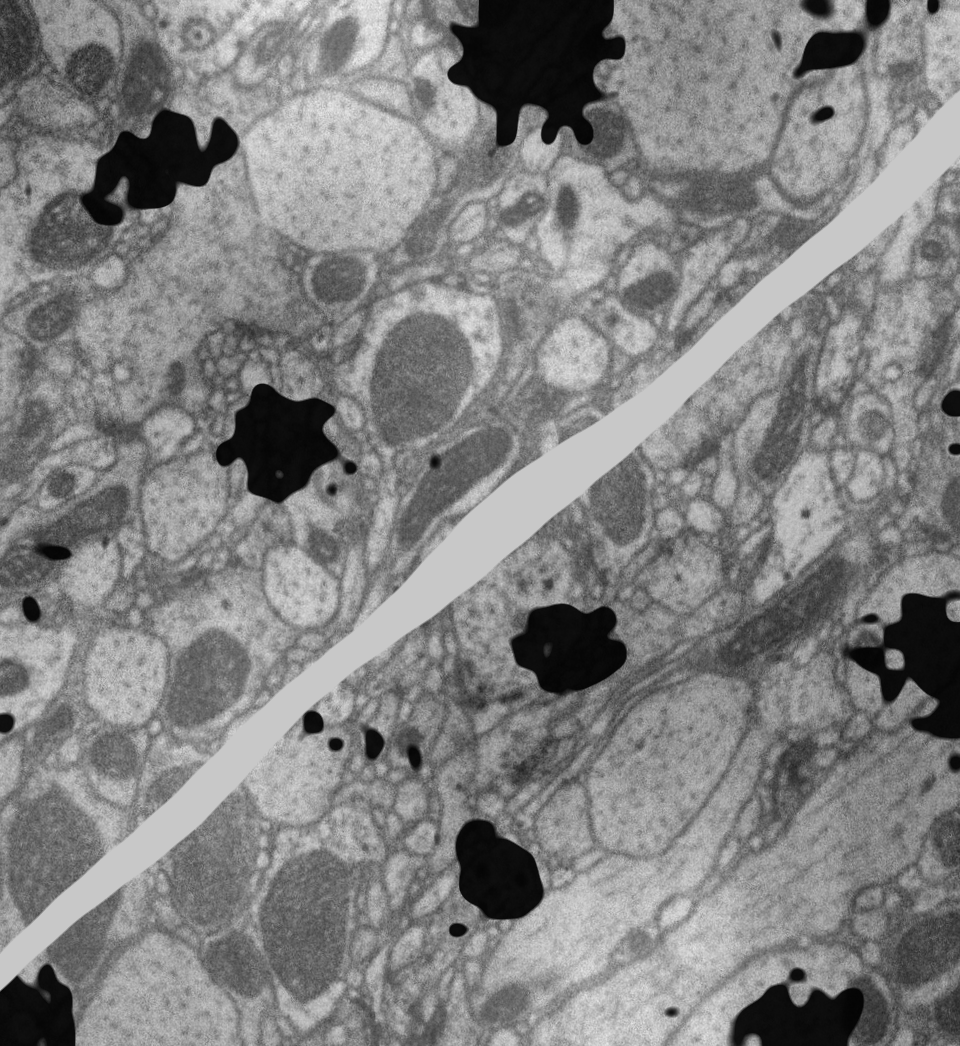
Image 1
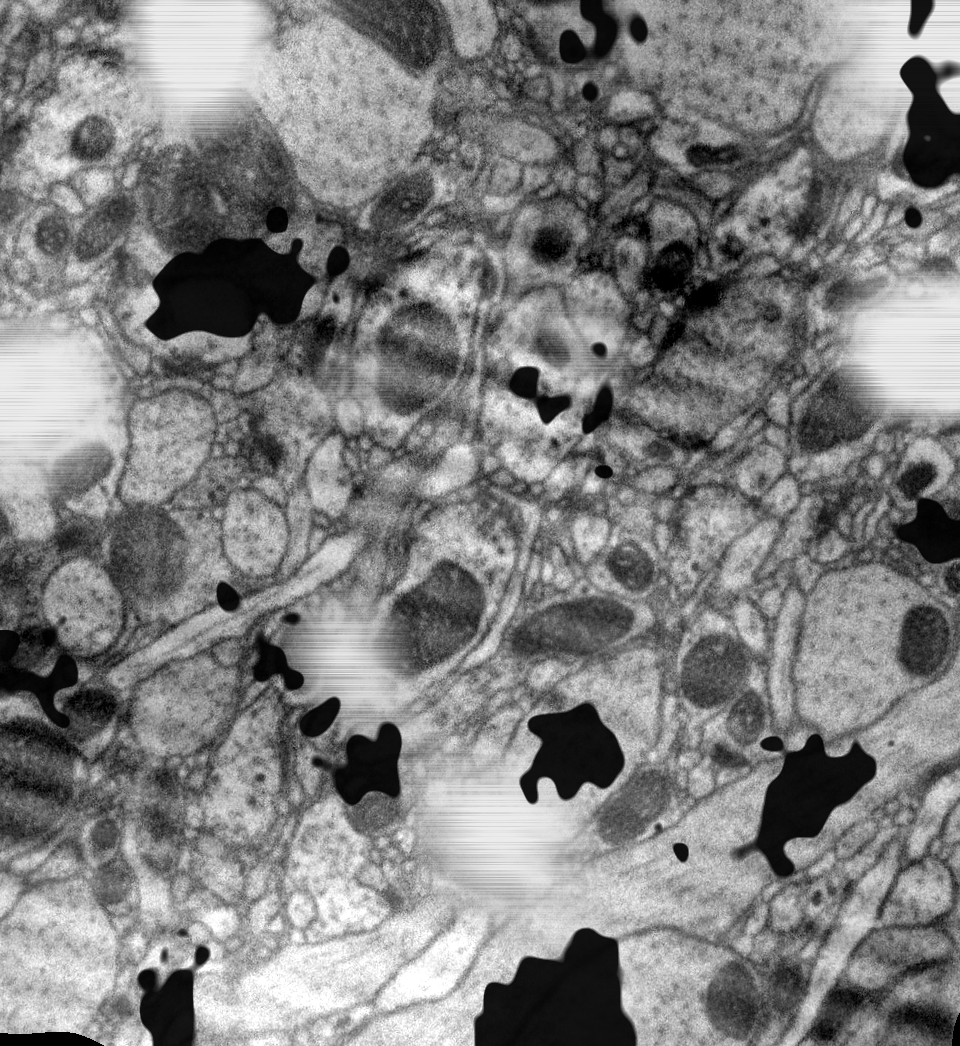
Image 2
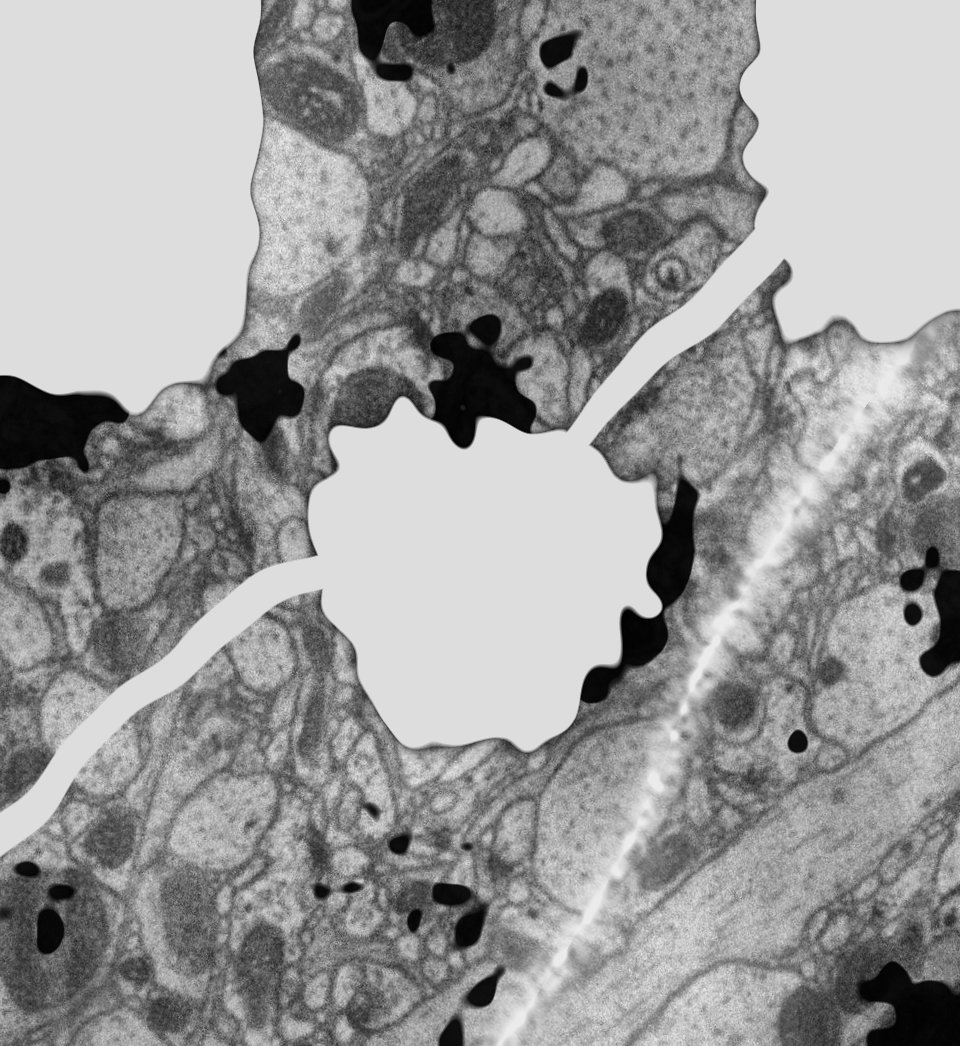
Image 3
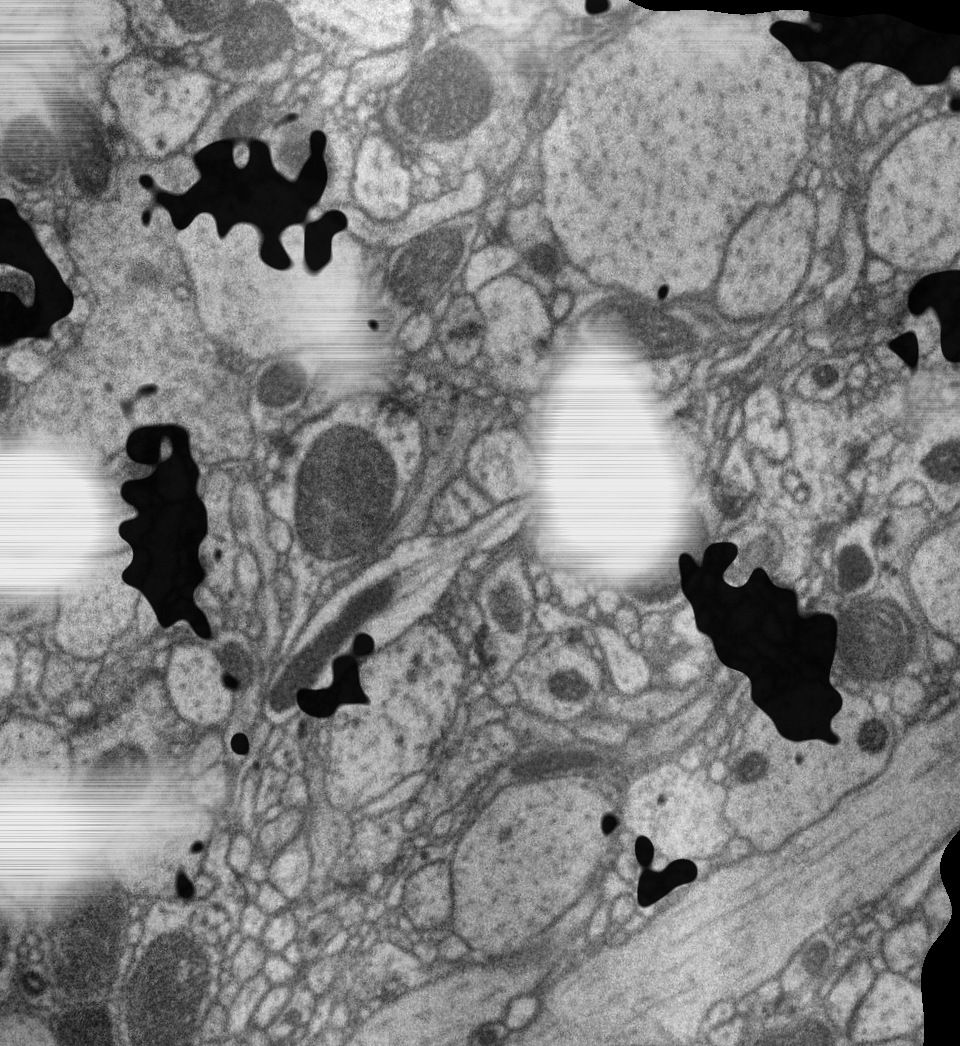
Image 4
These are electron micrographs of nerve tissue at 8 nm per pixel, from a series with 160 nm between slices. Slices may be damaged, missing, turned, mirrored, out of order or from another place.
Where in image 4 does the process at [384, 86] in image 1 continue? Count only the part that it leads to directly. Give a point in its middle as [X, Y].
[473, 193]

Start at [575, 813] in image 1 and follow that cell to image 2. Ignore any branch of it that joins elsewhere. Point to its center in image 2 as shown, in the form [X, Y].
[491, 742]

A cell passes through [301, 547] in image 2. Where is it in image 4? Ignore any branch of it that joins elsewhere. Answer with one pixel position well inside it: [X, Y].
[210, 749]

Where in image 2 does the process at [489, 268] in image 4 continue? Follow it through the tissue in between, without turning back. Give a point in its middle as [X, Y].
[627, 105]

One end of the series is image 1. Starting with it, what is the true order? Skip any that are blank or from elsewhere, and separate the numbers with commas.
1, 4, 3, 2

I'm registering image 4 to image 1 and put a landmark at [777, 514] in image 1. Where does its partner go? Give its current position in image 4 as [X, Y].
[664, 626]

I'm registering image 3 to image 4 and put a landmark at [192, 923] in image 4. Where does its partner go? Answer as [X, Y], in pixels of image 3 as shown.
[273, 889]

